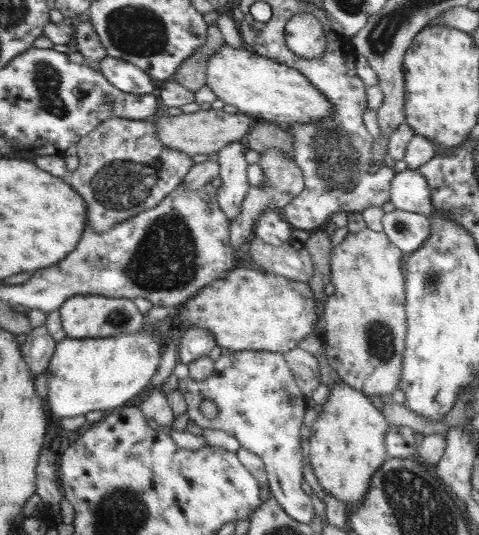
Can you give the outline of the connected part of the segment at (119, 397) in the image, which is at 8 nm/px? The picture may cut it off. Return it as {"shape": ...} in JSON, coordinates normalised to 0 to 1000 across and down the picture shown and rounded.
{"shape":[[[121,578],[100,585],[94,609],[119,639],[92,697],[102,729],[96,753],[123,781],[177,778],[192,768],[223,772],[267,757],[317,712],[349,634],[326,621],[296,617],[244,630],[152,634],[136,626]]]}

